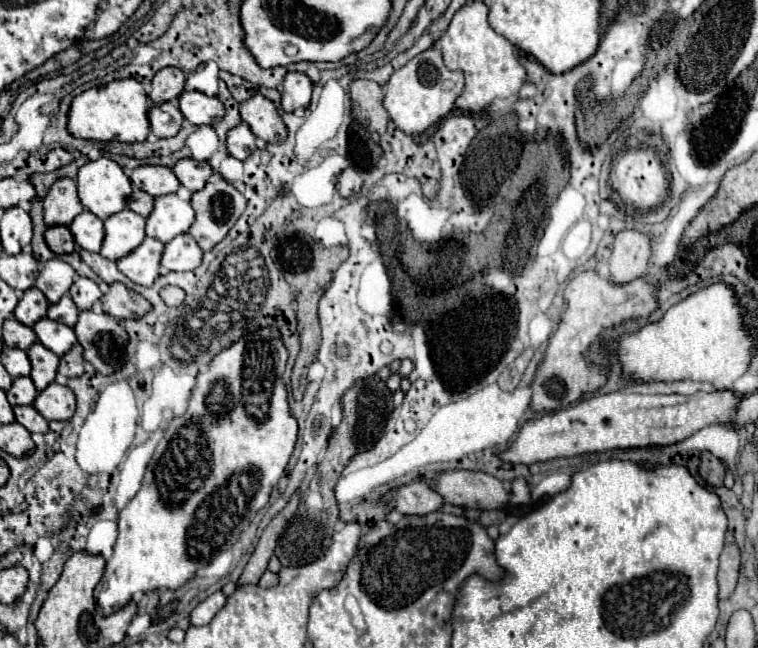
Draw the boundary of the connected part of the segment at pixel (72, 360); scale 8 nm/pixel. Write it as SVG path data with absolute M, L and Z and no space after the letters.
M74 343L74 347L70 347L70 351L60 357L58 373L62 373L64 377L78 377L78 375L84 373L82 363L84 363L84 359L82 359L82 347L78 343Z

